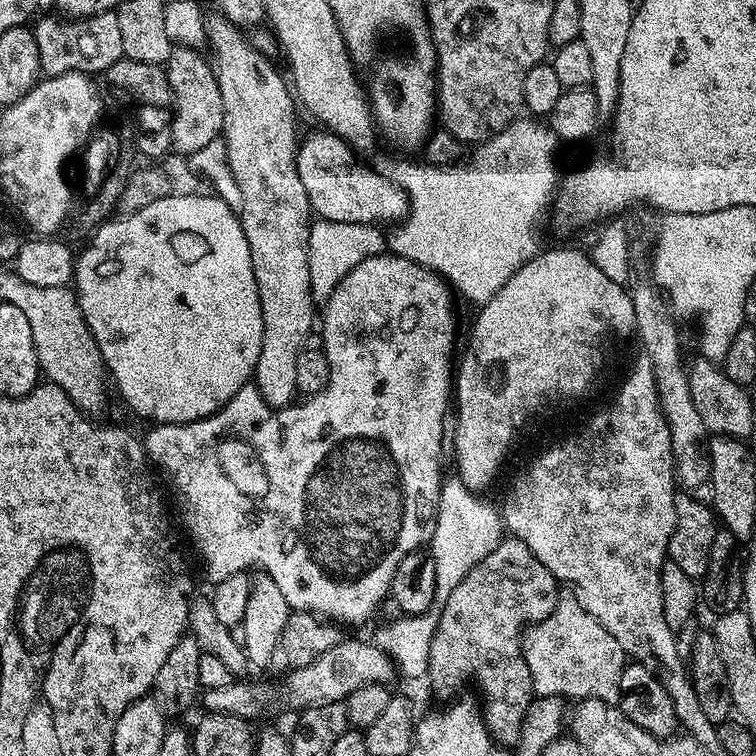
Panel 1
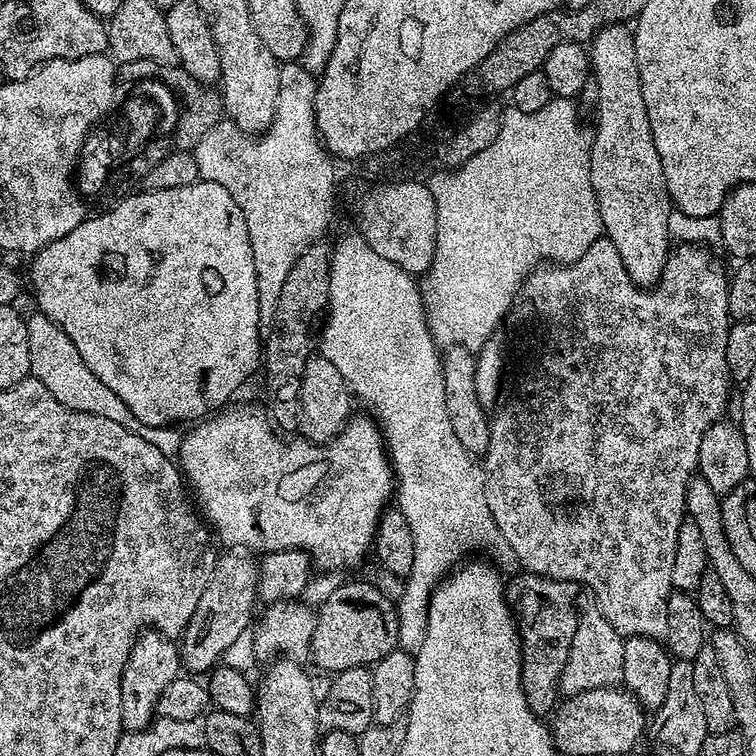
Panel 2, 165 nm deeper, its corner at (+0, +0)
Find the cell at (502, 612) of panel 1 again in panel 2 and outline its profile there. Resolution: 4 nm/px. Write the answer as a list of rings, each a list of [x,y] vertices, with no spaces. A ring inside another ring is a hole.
[[[535,574],[523,575],[507,581],[506,595],[520,629],[520,677],[524,693],[532,713],[544,718],[558,704],[560,675],[566,666],[580,621],[576,599],[582,588],[574,580],[549,580]]]

